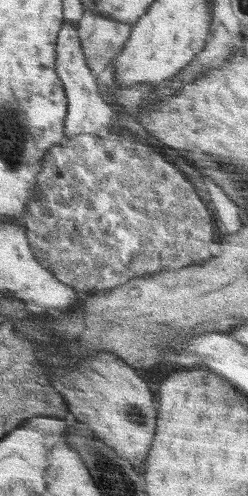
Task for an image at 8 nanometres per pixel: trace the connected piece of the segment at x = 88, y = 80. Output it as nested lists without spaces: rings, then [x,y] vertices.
[[[66,21],[61,28],[57,43],[56,68],[68,93],[69,119],[67,121],[69,121],[69,127],[66,129],[69,129],[69,137],[75,137],[79,133],[109,131],[108,129],[114,128],[113,125],[121,117],[121,110],[123,109],[107,100],[104,89],[93,78],[92,71],[88,68],[82,52],[83,47],[78,36],[78,28],[67,24]]]

